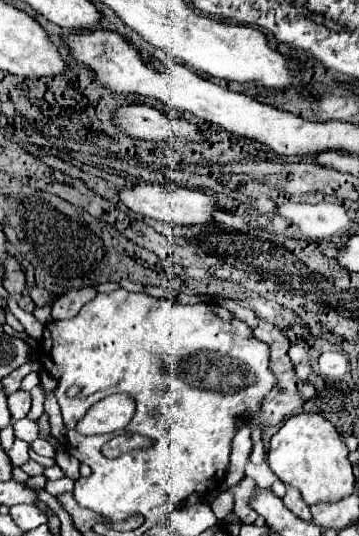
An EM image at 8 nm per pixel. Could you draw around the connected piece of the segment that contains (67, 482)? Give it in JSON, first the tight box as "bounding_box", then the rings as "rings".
{"bounding_box":[45,478,73,496],"rings":[[[59,478],[59,480],[49,480],[47,482],[47,486],[45,486],[45,490],[49,492],[49,494],[53,494],[53,496],[57,496],[57,494],[61,494],[61,492],[71,492],[73,490],[73,480],[71,478]]]}

